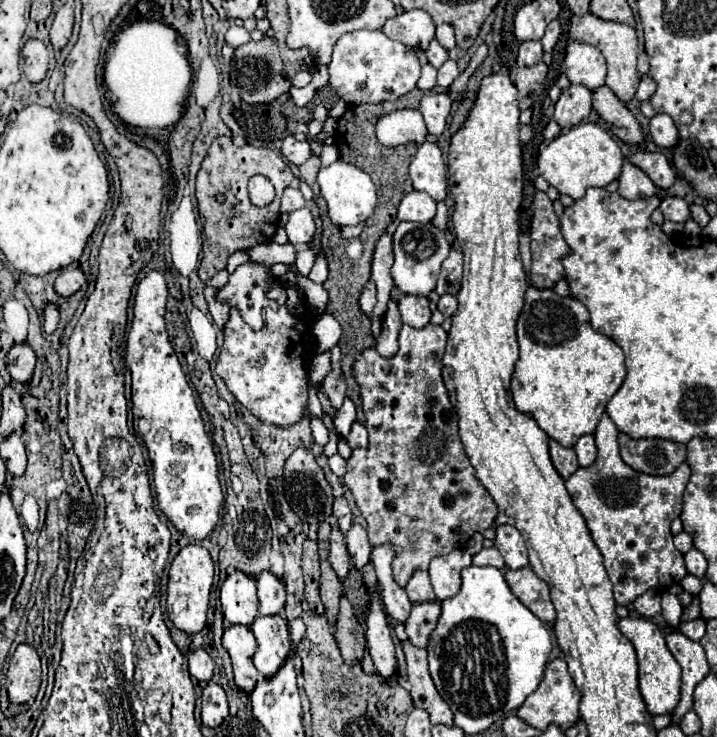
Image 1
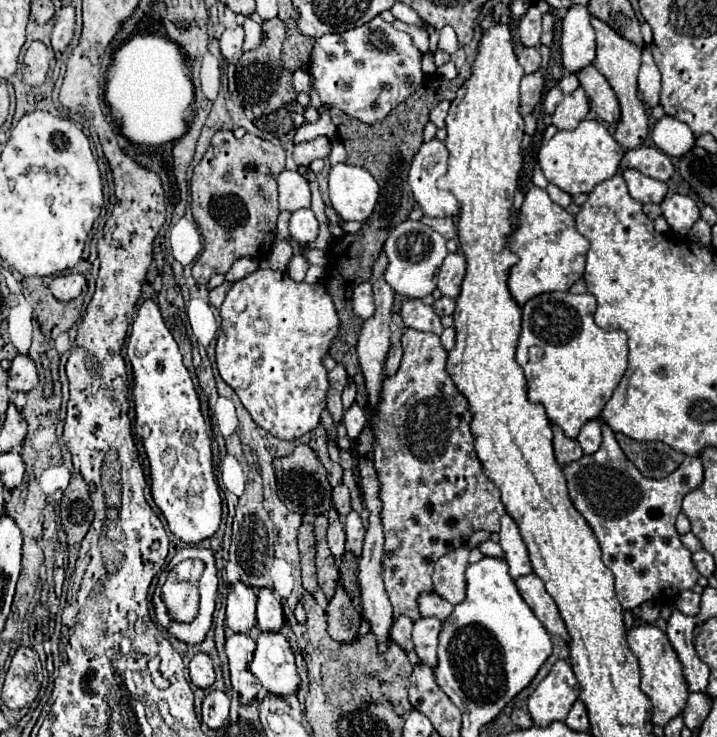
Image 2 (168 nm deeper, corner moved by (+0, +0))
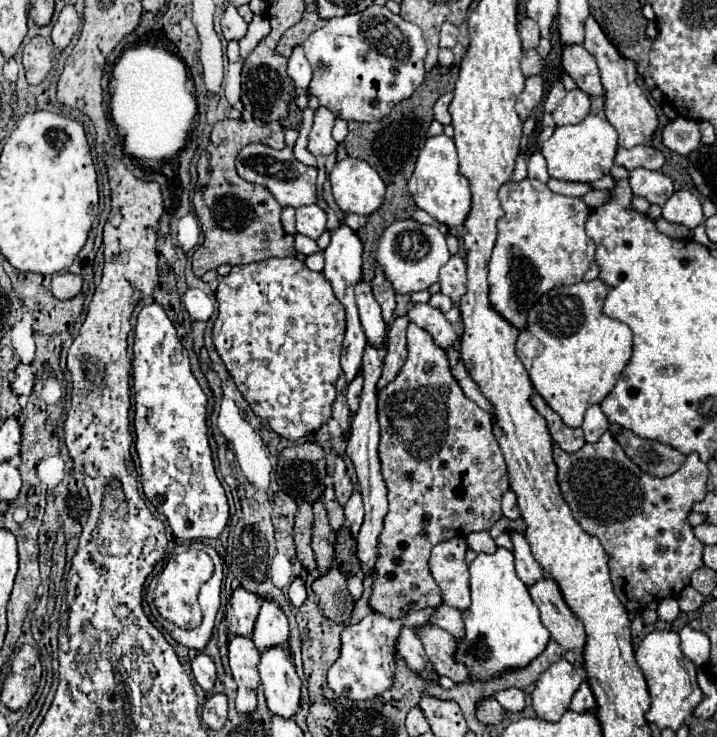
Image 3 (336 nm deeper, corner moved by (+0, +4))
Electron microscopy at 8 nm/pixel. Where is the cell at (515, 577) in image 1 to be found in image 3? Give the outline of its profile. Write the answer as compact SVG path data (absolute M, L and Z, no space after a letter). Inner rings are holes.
M544 576L536 584L528 586L528 592L542 614L542 624L550 630L552 640L566 650L576 650L586 644L582 622L566 606L558 584Z

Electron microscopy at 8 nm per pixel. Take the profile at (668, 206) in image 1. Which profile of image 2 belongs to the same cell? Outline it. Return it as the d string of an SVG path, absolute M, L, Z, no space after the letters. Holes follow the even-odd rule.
M682 194L666 196L660 206L662 206L662 216L670 224L670 228L682 236L688 234L694 222L700 218L698 204L692 198Z

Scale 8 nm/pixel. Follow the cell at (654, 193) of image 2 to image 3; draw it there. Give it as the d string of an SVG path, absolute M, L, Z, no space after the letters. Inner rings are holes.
M634 168L634 170L630 170L628 180L630 180L634 196L642 196L650 204L664 206L664 202L674 192L672 180L662 172L654 172L654 170L646 170L646 168Z

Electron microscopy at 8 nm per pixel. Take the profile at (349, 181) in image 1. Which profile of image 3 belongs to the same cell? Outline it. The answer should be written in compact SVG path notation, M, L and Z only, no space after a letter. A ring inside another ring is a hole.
M344 158L330 172L334 200L342 212L372 214L384 200L384 180L364 160Z

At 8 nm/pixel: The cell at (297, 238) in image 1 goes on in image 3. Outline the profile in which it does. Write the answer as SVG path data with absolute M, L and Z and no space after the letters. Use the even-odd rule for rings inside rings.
M316 204L302 206L296 210L296 230L316 240L326 230L326 214Z

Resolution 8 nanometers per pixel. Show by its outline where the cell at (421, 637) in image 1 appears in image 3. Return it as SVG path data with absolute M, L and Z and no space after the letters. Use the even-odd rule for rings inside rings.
M424 624L416 630L428 660L432 660L432 666L440 676L448 676L454 682L466 682L468 680L468 670L464 664L458 664L454 660L454 650L456 650L456 640L452 634L444 632L442 628L436 628L434 624Z

